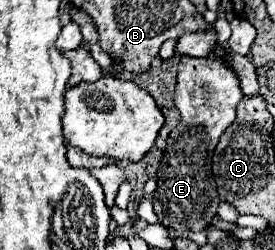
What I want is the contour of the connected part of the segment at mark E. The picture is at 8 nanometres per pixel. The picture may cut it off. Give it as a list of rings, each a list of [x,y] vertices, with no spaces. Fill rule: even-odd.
[[[187,56],[179,60],[175,106],[181,112],[181,122],[169,134],[169,144],[163,150],[163,160],[157,170],[157,188],[151,202],[155,214],[163,216],[163,220],[173,218],[171,210],[177,210],[181,232],[205,230],[217,214],[219,196],[211,174],[211,158],[219,136],[235,120],[235,110],[241,98],[243,92],[239,80],[227,62],[211,56]]]

